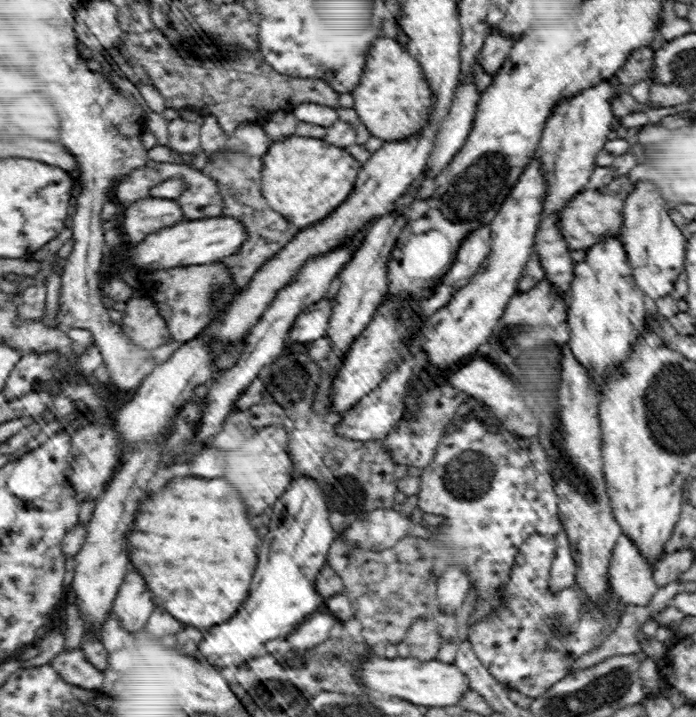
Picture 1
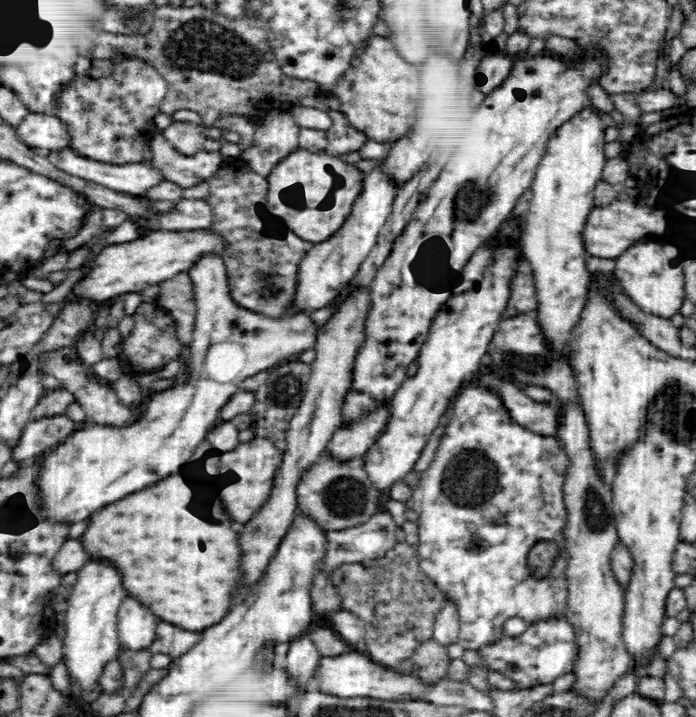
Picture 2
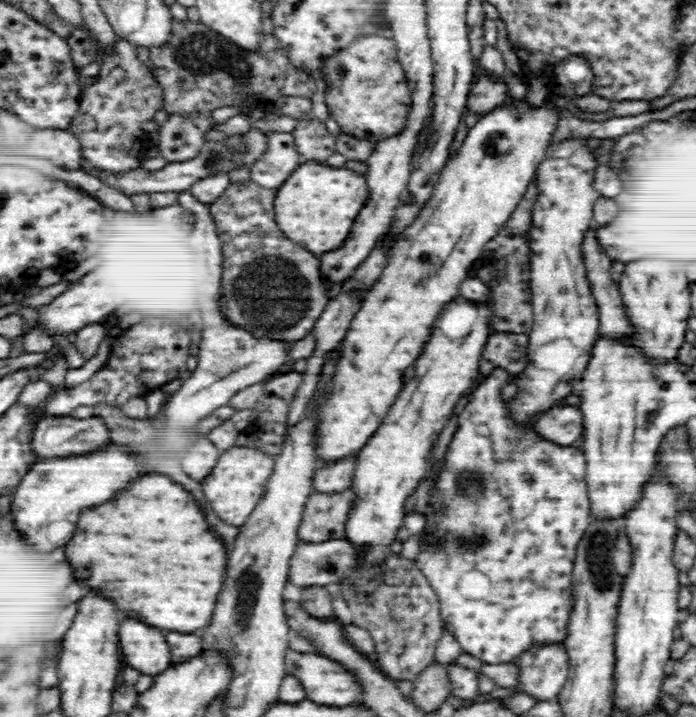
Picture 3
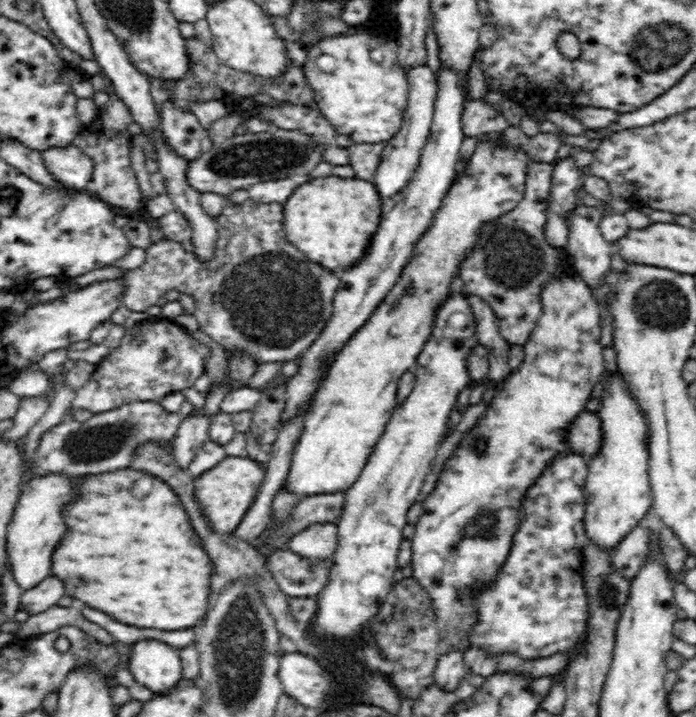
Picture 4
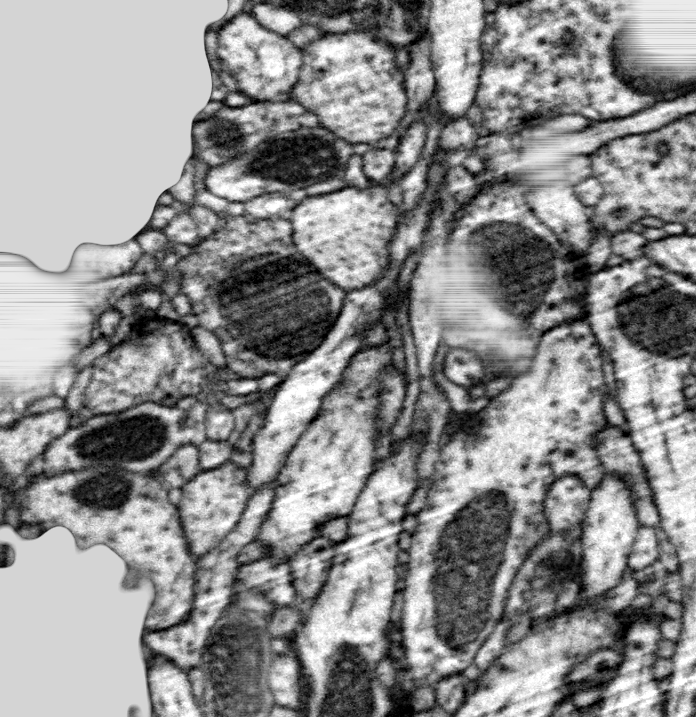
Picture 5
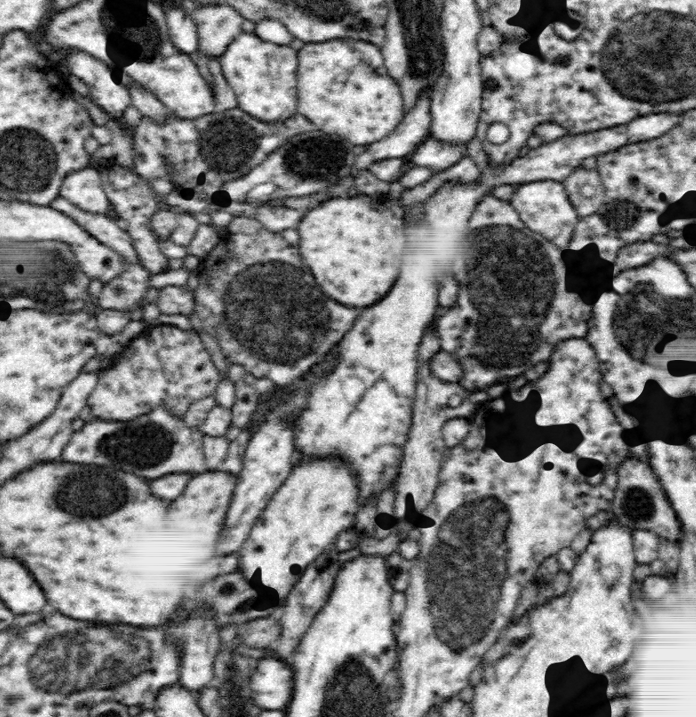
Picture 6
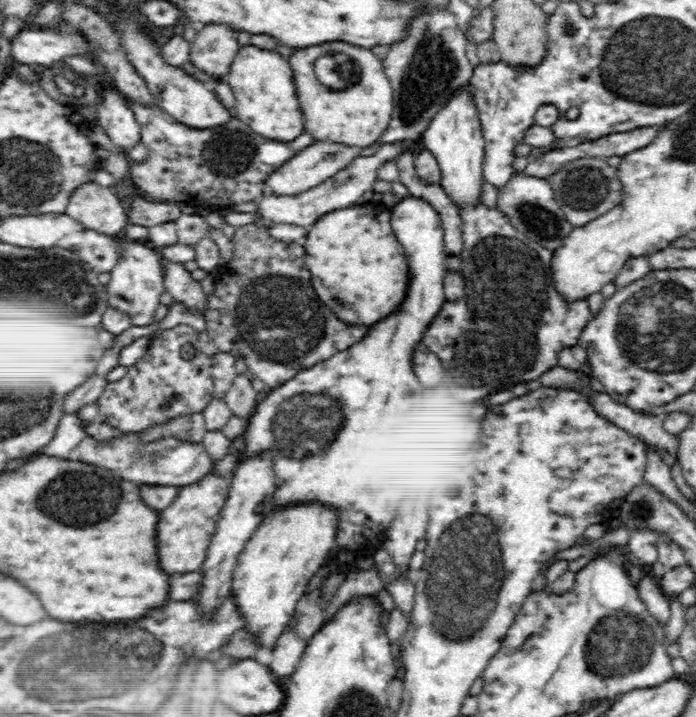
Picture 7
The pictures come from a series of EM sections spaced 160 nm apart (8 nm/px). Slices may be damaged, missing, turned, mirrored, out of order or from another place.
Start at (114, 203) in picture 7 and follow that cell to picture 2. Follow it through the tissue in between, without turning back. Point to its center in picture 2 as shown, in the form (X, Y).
(47, 131)

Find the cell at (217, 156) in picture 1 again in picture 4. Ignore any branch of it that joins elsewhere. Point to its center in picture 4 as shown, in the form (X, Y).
(259, 295)

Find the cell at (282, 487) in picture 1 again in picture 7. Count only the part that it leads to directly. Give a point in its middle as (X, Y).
(185, 531)

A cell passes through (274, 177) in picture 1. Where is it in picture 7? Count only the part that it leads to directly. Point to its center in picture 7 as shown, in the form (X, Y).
(358, 269)

